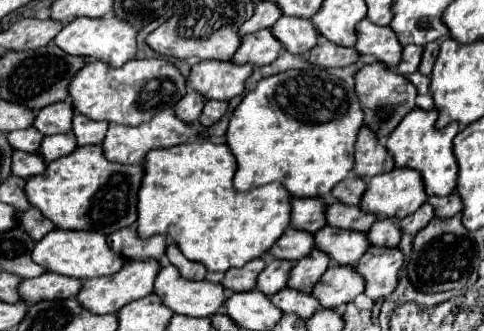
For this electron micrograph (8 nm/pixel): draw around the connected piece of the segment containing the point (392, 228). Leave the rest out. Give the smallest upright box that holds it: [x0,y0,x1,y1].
[368,218,402,248]

